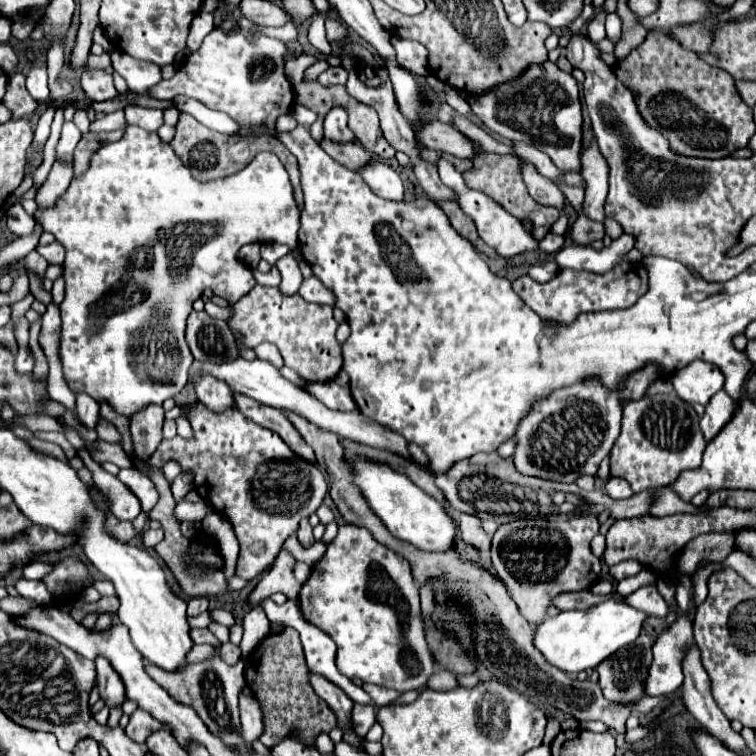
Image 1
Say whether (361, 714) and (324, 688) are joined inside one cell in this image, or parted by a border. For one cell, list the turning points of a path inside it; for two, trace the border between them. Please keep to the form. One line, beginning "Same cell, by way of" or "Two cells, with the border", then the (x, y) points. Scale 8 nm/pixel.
Two cells, with the border (355, 704), (351, 712), (351, 728), (357, 733), (357, 736), (364, 738)

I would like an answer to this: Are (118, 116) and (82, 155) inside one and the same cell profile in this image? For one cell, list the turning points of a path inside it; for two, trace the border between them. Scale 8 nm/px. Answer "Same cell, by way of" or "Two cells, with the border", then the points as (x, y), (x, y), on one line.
Two cells, with the border (89, 130), (91, 132), (96, 133), (114, 132), (117, 130), (122, 130), (123, 132)

